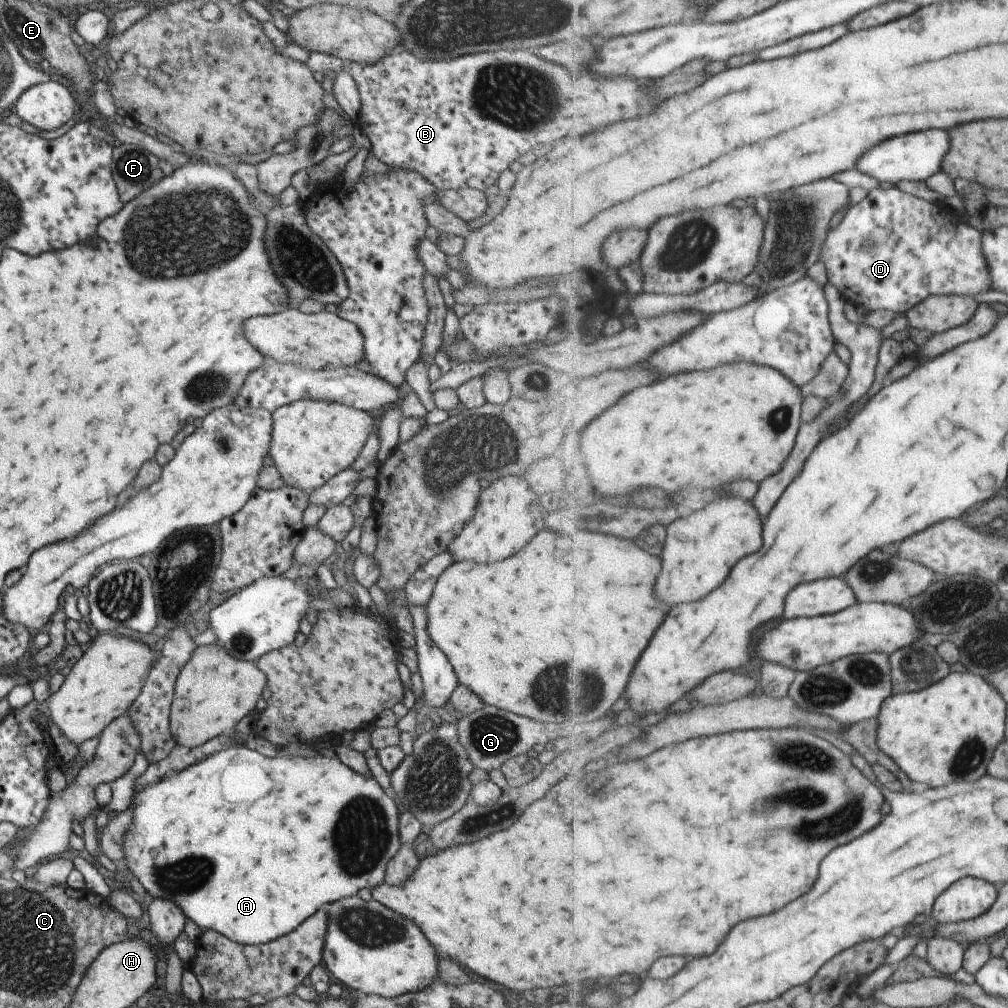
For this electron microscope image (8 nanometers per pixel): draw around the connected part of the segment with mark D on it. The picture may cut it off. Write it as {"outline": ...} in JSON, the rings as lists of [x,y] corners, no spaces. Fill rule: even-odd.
{"outline":[[[896,186],[893,188],[871,189],[868,195],[856,205],[853,205],[845,214],[842,221],[834,230],[829,231],[825,244],[822,248],[820,260],[824,263],[827,272],[827,278],[831,284],[835,285],[842,294],[845,302],[850,302],[857,306],[870,304],[872,308],[884,308],[893,312],[907,314],[911,309],[920,303],[927,301],[933,295],[973,295],[983,294],[992,290],[992,274],[990,273],[989,263],[983,250],[984,233],[979,232],[977,228],[969,226],[958,211],[942,203],[931,203],[927,200],[905,193]]]}

